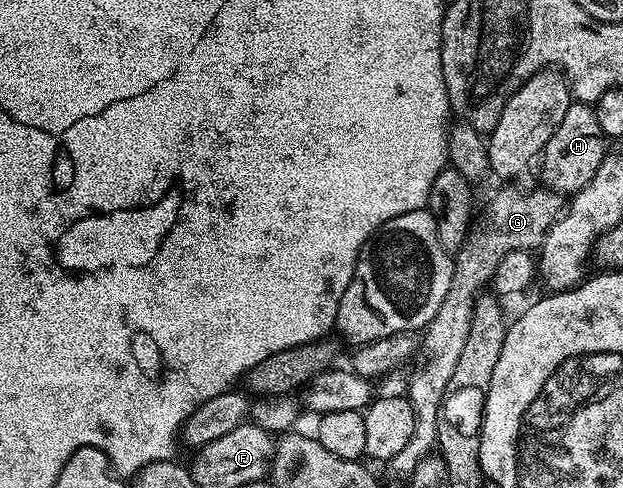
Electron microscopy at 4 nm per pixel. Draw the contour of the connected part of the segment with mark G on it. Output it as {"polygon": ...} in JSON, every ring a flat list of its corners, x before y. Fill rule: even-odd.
{"polygon":[[548,189,540,190,529,191,526,195,521,191,499,192,489,207,489,220,486,221,485,228,470,234,461,250,456,252,451,289,447,289,447,297,443,297,439,313,435,313,419,339,419,351,422,356,425,354,425,360,414,369,413,376,409,379,407,398,417,420,414,435,404,450,406,456,410,455,410,460,423,459,430,454,441,414,443,393,447,389,447,381,451,381,451,376,455,374,459,357,463,357,463,345,467,342,467,333,471,333,473,305,479,298,482,290,480,287,492,280,499,261,503,261,507,253,540,248,550,225,562,214,562,196]]}

